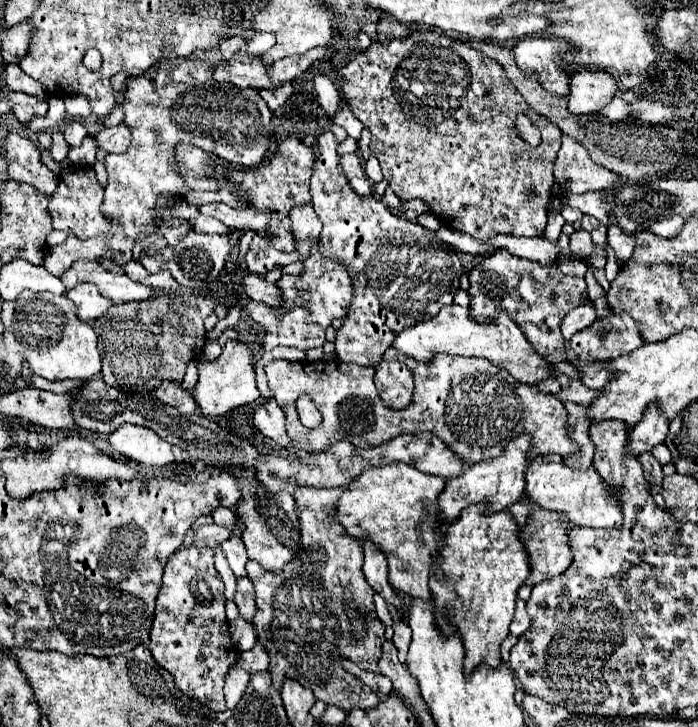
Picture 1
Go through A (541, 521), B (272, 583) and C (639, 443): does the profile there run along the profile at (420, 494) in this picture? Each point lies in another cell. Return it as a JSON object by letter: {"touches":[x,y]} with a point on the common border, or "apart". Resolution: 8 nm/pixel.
{"A":"apart","B":{"touches":[340,522]},"C":"apart"}

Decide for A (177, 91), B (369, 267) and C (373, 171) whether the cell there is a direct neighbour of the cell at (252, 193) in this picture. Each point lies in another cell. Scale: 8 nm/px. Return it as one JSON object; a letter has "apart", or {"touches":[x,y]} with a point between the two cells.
{"A":{"touches":[252,167]},"B":{"touches":[310,180]},"C":"apart"}

